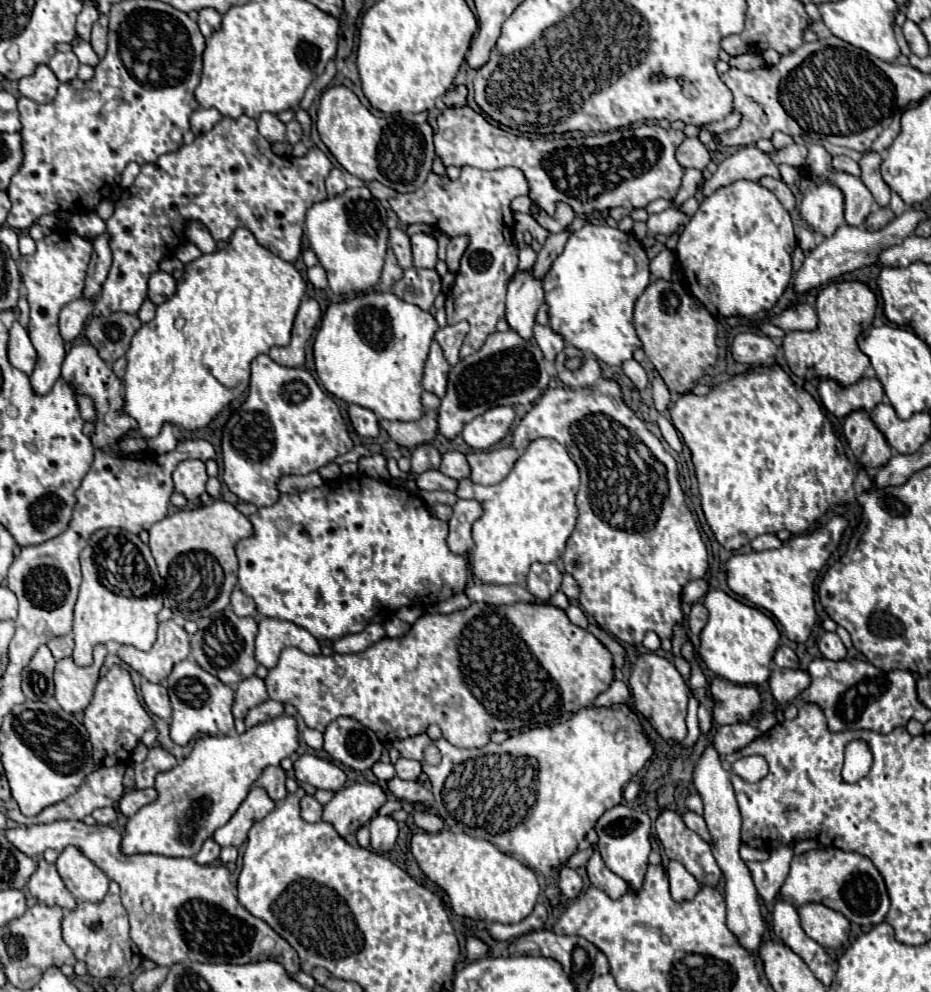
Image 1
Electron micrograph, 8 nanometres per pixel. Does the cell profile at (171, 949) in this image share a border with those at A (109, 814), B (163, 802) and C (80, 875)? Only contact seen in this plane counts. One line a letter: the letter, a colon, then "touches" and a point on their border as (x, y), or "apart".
A: touches (105, 824)
B: touches (150, 852)
C: touches (88, 858)

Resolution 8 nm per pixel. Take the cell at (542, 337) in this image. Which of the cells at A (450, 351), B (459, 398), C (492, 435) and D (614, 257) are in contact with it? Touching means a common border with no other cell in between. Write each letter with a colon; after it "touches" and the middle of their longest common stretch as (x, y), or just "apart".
A: apart
B: touches (541, 350)
C: apart
D: touches (558, 332)

